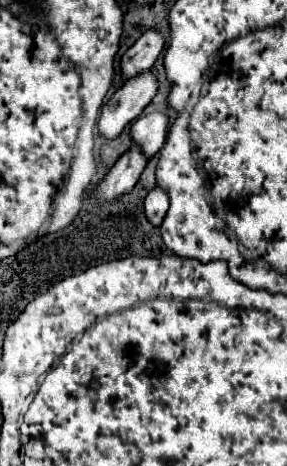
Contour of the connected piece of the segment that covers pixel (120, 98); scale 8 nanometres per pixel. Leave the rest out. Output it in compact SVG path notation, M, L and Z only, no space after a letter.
M142 72L132 80L126 80L122 88L108 100L102 108L102 116L98 122L98 134L106 140L120 136L120 132L140 116L140 112L150 104L158 90L158 80L154 74Z

